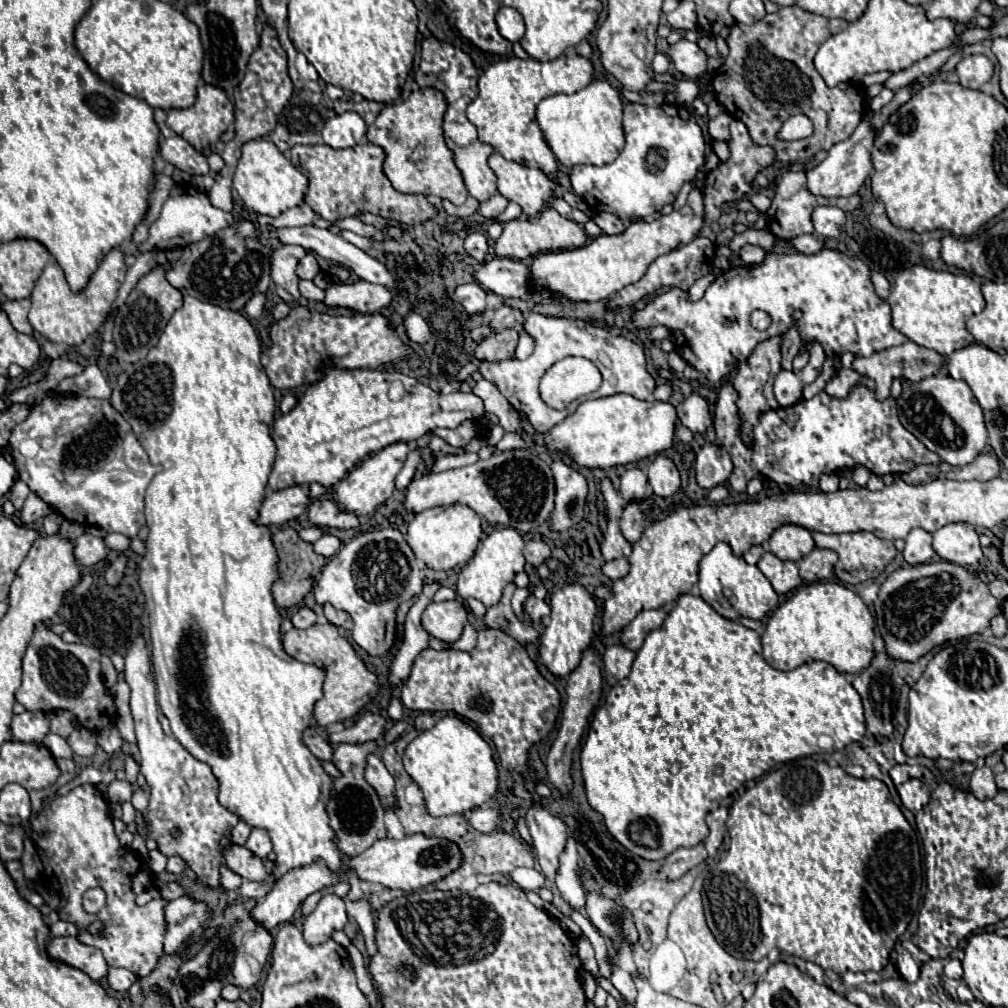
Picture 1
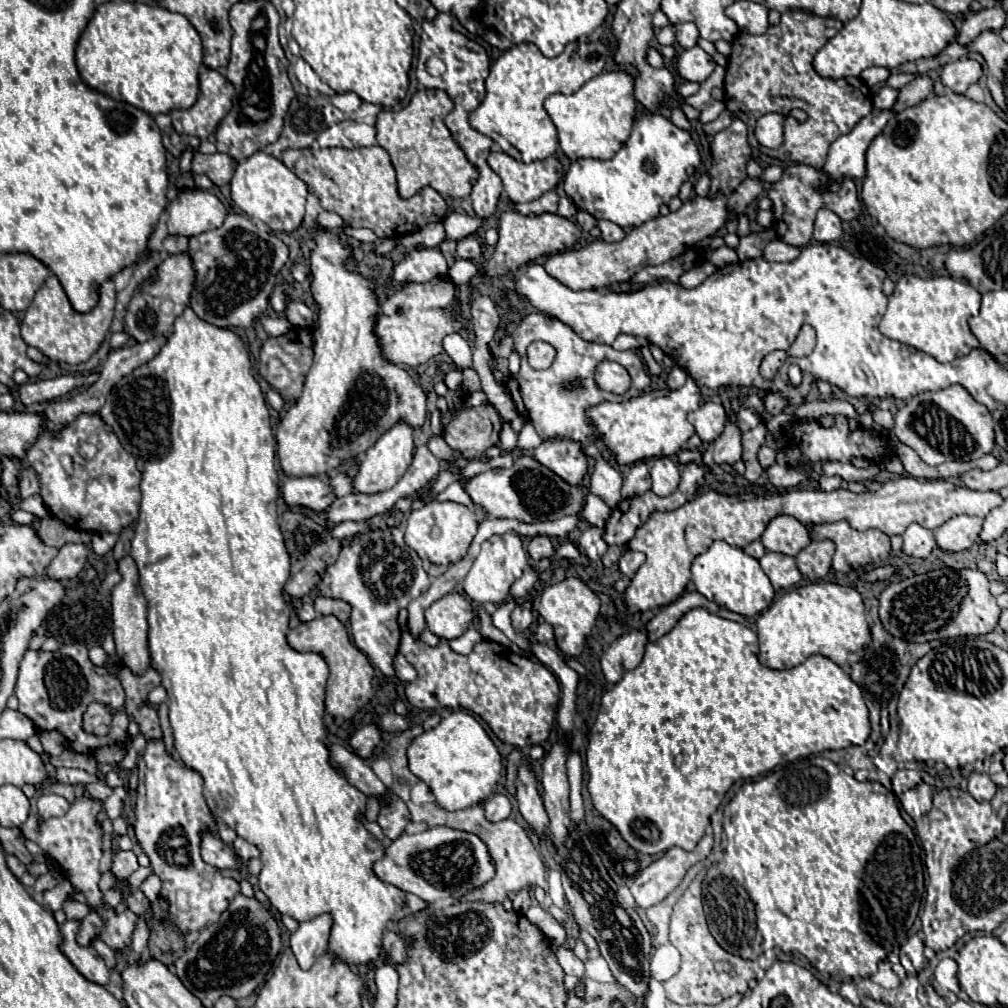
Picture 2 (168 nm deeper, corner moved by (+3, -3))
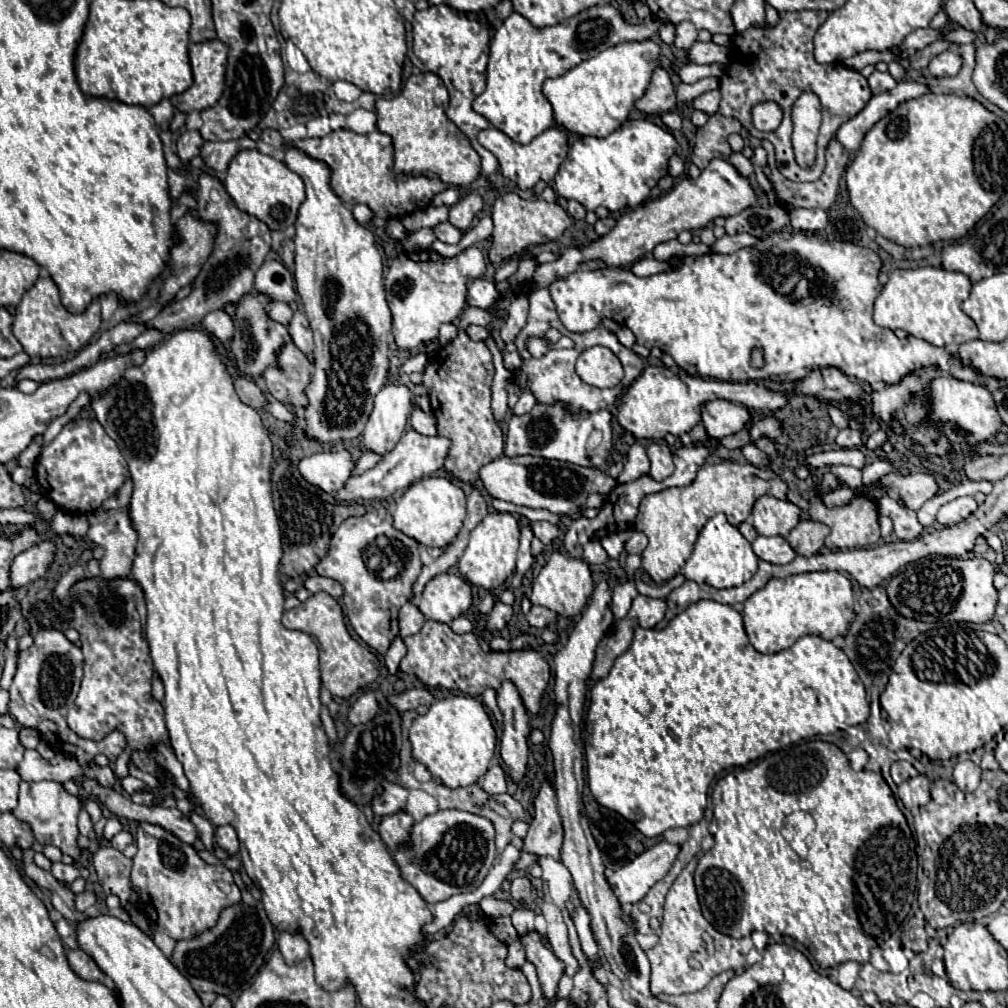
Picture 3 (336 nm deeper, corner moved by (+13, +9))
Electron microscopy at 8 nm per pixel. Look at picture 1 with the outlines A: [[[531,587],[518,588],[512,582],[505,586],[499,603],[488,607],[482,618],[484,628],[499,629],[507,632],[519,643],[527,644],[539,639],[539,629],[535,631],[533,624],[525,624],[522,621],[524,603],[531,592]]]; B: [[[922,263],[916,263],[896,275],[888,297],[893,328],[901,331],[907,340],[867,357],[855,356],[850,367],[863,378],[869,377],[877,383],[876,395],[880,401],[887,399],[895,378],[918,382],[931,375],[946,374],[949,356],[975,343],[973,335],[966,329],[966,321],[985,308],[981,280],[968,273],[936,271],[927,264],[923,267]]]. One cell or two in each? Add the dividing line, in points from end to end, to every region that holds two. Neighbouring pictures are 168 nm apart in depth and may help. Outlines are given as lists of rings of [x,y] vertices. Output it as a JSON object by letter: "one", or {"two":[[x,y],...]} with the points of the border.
{"A":{"two":[[517,587],[510,596],[510,608],[521,619]]},"B":{"two":[[907,339],[913,340],[921,346],[936,350],[948,357]]}}

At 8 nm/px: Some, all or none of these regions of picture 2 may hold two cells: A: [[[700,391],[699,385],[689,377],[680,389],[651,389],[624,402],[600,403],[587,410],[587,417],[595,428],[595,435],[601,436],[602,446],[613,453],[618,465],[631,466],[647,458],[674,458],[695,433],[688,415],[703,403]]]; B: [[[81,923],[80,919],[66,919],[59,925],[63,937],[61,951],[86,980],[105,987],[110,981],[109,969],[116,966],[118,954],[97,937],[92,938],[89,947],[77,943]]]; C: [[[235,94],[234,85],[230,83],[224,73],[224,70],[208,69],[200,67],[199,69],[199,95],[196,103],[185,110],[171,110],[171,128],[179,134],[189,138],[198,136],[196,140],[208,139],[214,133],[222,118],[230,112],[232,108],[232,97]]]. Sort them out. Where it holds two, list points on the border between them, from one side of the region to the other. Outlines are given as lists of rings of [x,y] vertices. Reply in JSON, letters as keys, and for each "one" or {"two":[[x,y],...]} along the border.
{"A":"one","B":{"two":[[89,947],[103,959],[108,969]]},"C":"one"}

